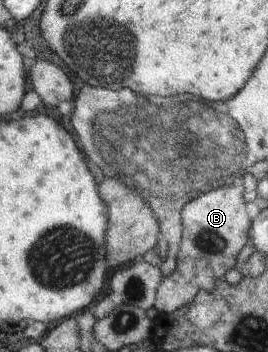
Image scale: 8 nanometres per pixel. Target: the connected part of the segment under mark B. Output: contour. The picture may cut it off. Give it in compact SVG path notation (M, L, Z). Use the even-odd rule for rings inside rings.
M240 183L223 185L210 191L200 192L183 204L179 212L182 230L178 243L175 269L164 277L155 292L152 314L168 314L193 300L198 289L212 291L215 280L222 279L227 270L235 268L236 255L248 242L251 219L242 199Z

